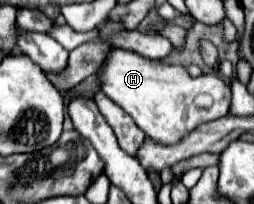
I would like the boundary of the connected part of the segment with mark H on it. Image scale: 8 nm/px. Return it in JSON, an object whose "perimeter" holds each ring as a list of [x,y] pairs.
{"perimeter":[[[127,50],[109,52],[101,82],[103,92],[159,144],[177,144],[199,124],[217,120],[229,110],[231,88],[219,76],[201,74],[199,78],[191,78],[183,66],[169,66]]]}

